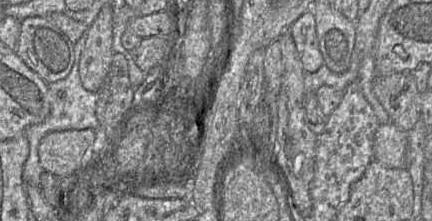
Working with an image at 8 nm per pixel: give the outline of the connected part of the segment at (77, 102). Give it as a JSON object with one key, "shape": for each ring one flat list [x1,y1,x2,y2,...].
{"shape":[[87,32,74,44,74,62,67,77,53,83,47,83,50,100,49,115,43,122,30,125,24,130,30,147,22,172,22,178,26,185,40,186,40,176,44,170,39,162,38,147,40,141,47,133,62,130,96,129,100,125,96,117,97,92,86,90,79,77,80,56,86,40]]}

